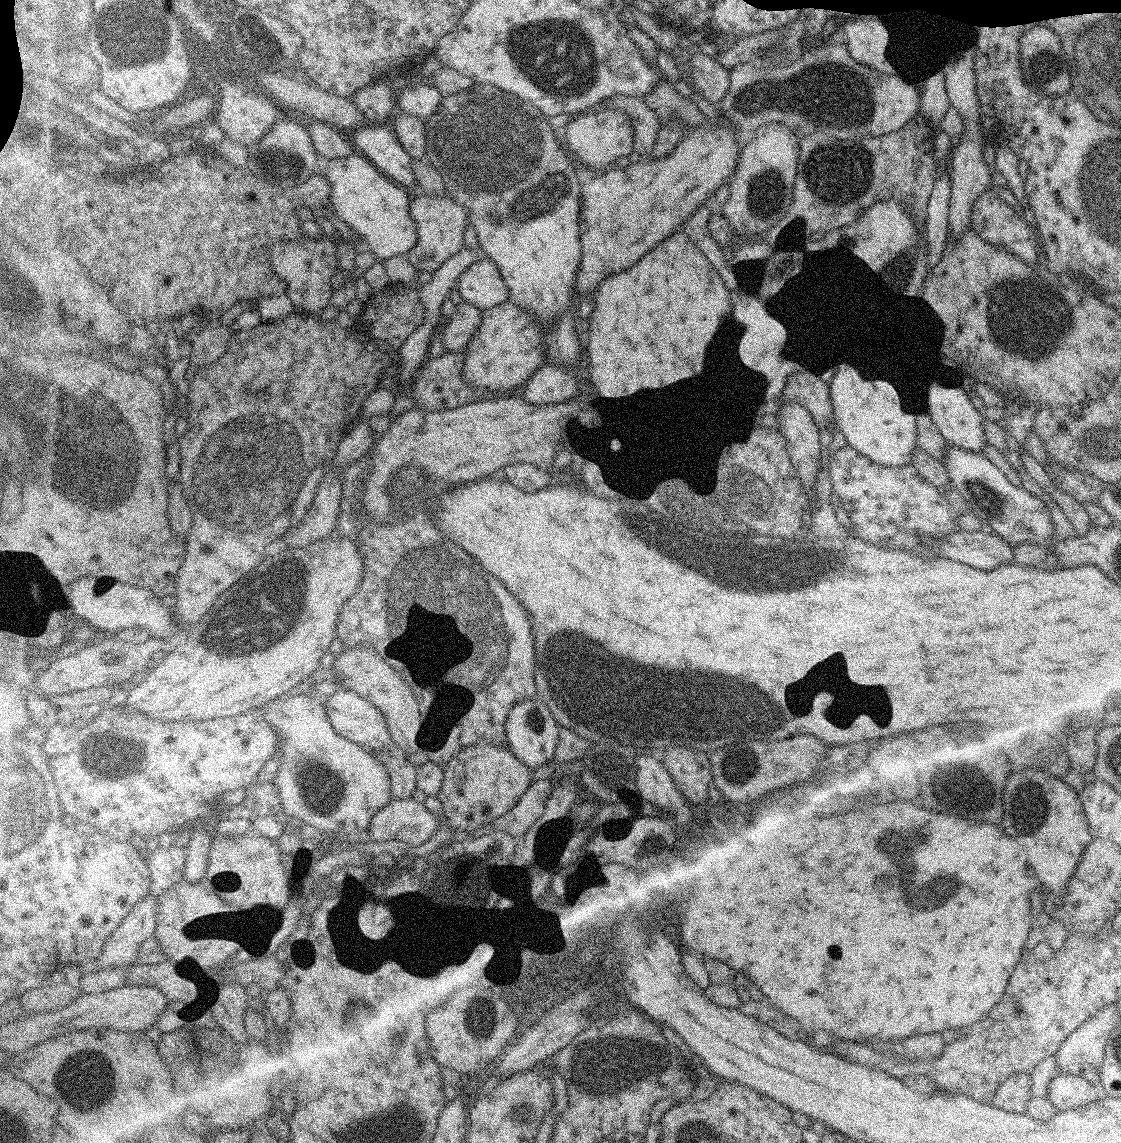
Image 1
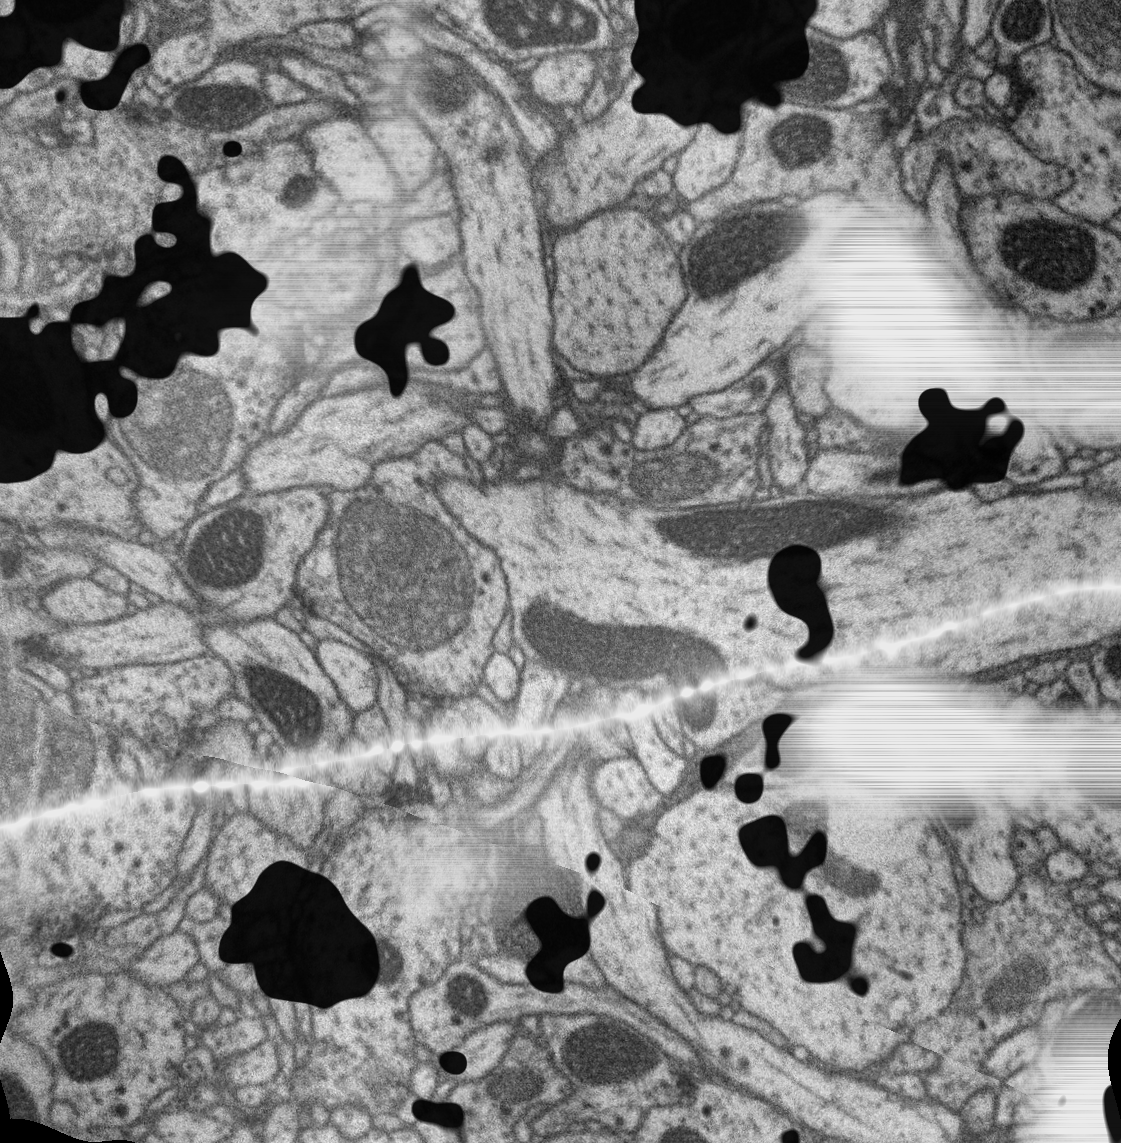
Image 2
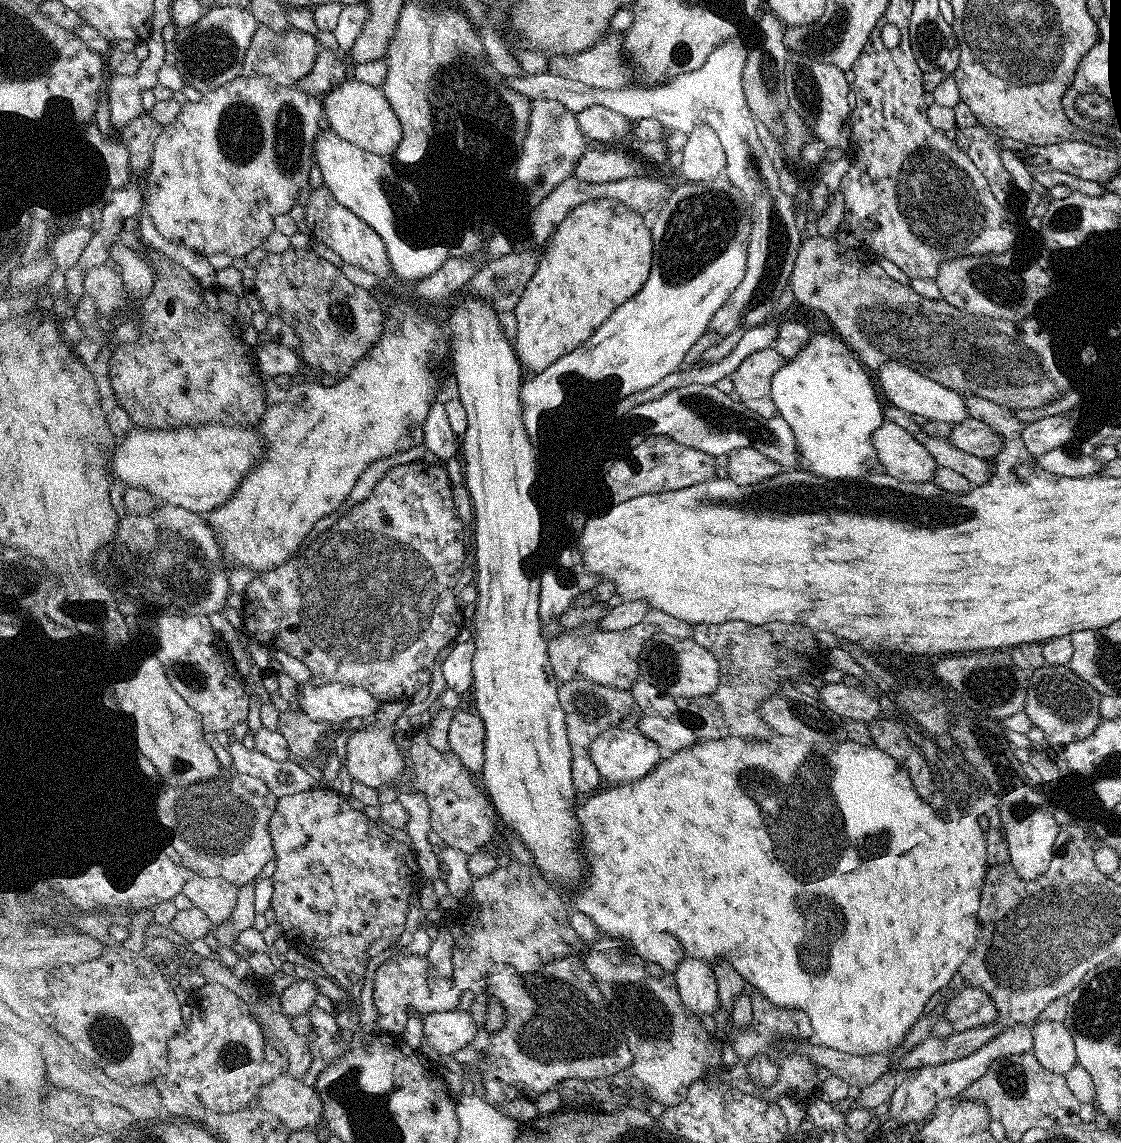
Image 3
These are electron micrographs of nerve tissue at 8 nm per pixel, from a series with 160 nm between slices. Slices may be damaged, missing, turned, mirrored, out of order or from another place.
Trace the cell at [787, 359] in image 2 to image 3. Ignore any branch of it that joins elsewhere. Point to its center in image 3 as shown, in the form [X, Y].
[753, 377]

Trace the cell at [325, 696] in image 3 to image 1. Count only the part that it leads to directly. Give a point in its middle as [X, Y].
[356, 719]

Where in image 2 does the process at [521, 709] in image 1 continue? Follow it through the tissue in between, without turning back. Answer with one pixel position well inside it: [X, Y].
[502, 676]

